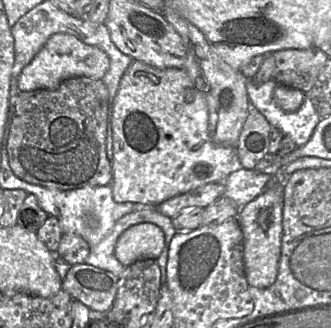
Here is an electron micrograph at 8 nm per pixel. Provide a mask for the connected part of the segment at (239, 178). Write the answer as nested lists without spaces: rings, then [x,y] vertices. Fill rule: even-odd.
[[[241,168],[230,173],[224,180],[224,196],[242,208],[266,189],[270,178],[268,174]]]

